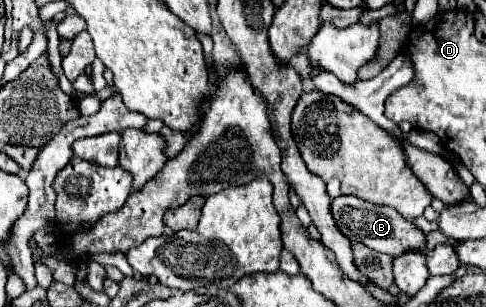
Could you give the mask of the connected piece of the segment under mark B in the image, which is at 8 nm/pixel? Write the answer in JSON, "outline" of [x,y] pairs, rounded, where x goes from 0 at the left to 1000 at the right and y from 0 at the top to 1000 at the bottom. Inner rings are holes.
{"outline":[[[702,635],[681,655],[681,694],[706,765],[714,765],[722,785],[739,785],[780,824],[821,837],[837,818],[874,818],[874,798],[879,798],[874,765],[850,733],[850,720],[825,707],[809,674],[784,674],[784,668],[767,668],[759,655],[743,655],[735,642]]]}

